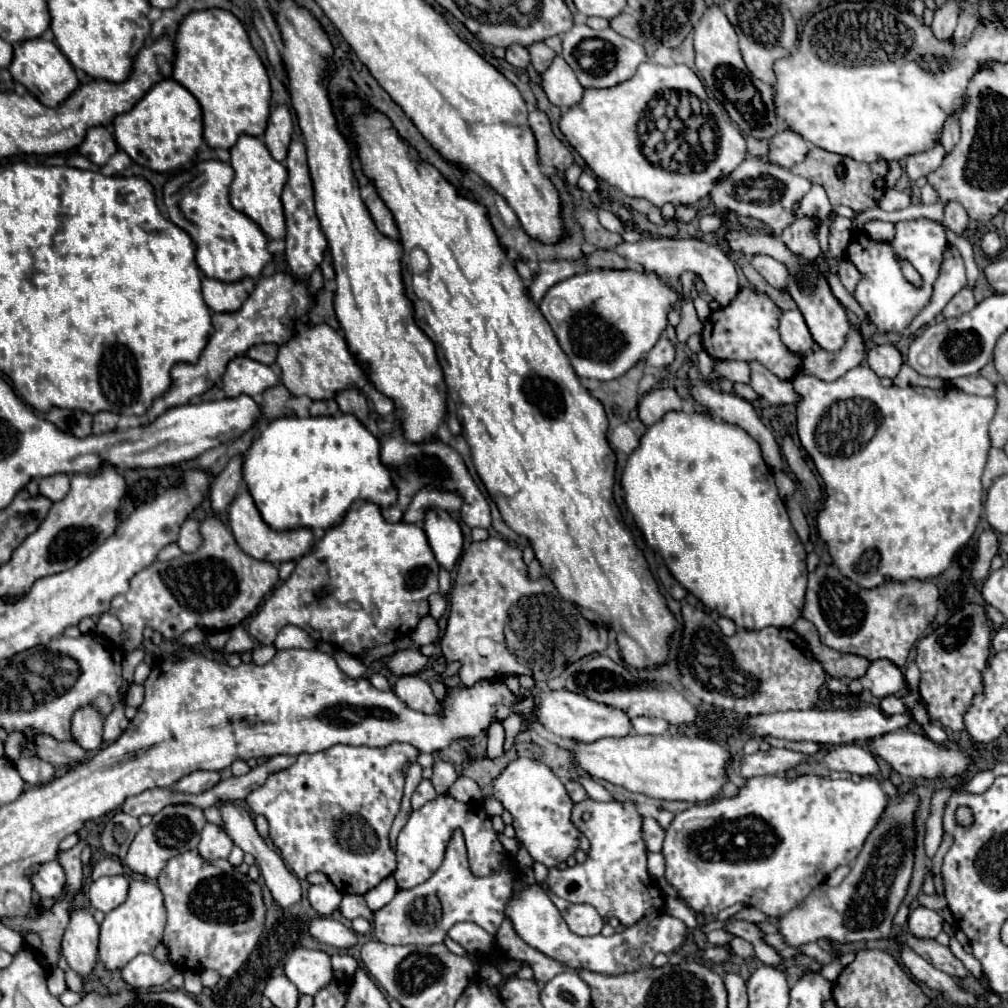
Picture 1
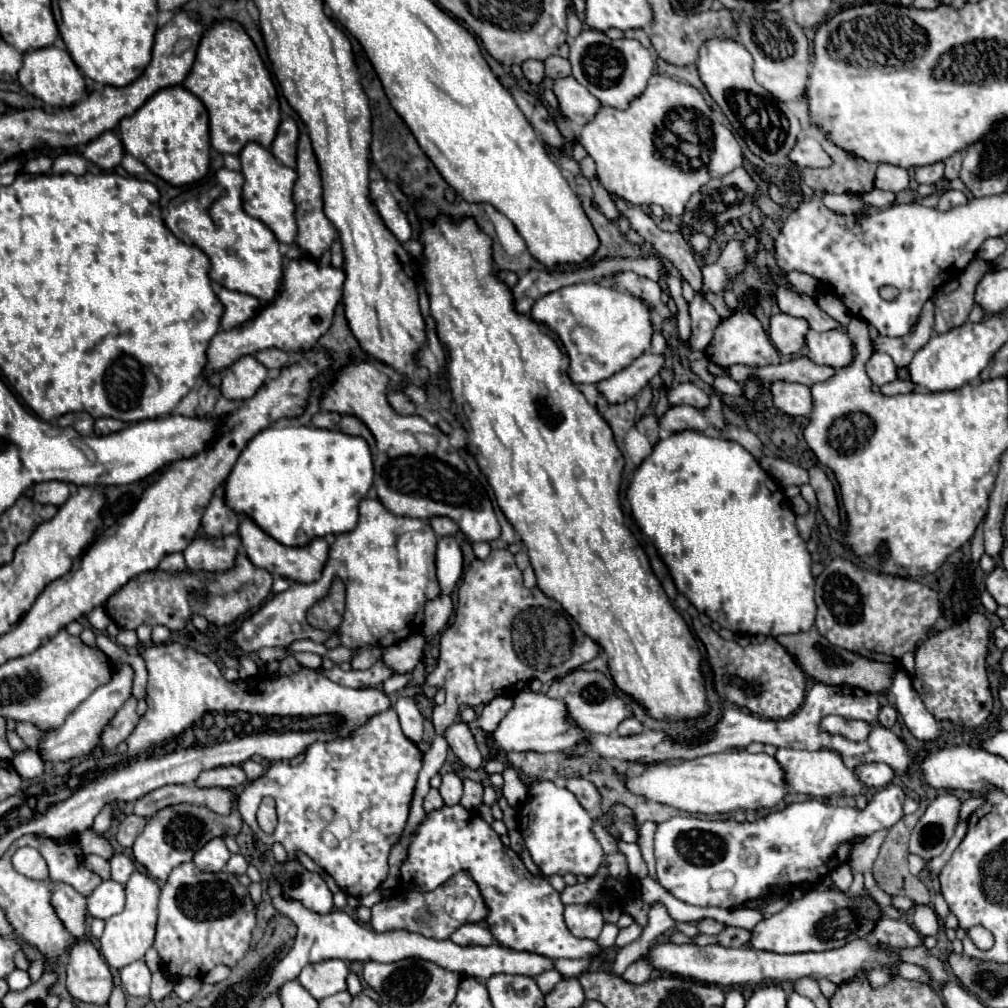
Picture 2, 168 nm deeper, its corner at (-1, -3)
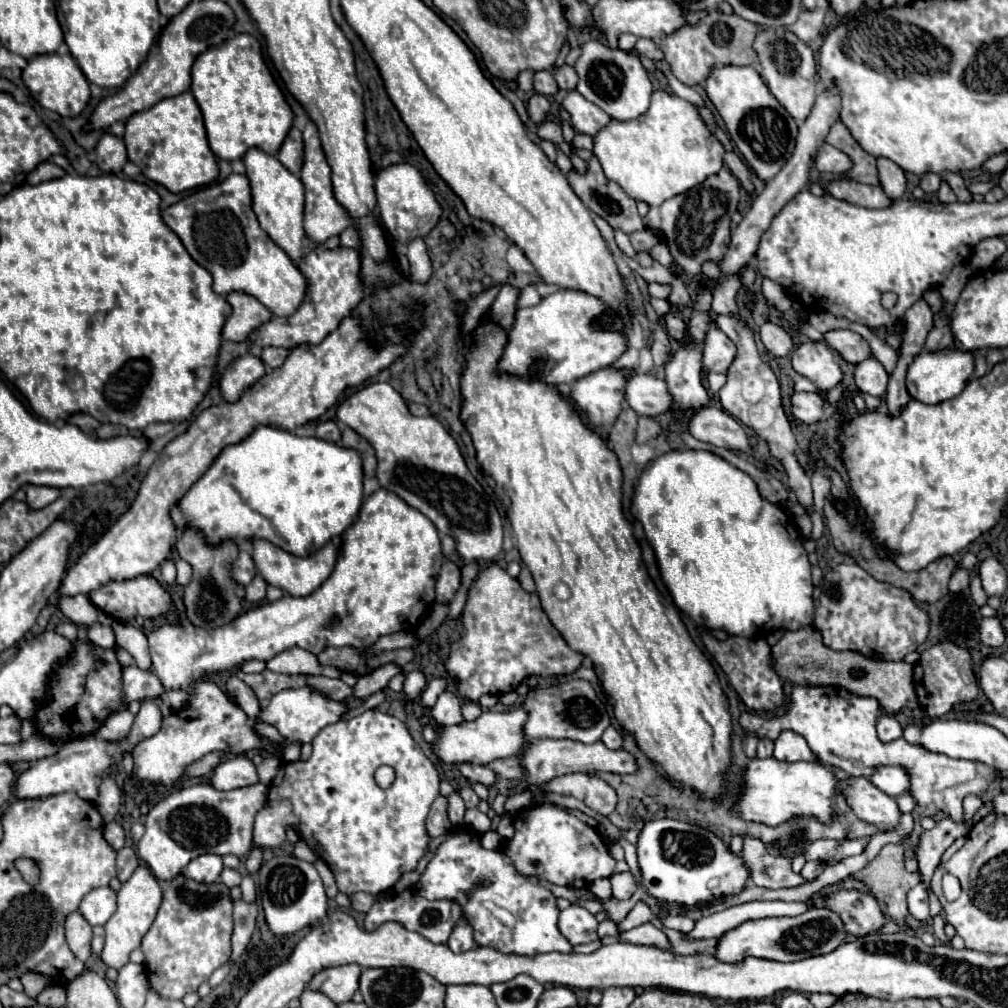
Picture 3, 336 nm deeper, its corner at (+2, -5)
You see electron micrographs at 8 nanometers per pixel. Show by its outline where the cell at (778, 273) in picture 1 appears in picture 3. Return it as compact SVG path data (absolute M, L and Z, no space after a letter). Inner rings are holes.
M829 330L823 336L825 336L825 342L851 364L859 364L861 360L871 356L867 340L863 340L863 336L851 330Z

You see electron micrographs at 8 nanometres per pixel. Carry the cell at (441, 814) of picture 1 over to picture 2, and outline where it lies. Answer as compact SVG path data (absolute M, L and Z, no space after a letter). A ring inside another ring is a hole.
M444 806L440 810L434 810L426 814L426 820L420 824L418 832L412 838L408 860L402 864L402 878L400 884L406 890L416 890L416 892L430 892L450 880L458 872L468 872L468 876L476 882L484 904L488 908L486 914L486 924L490 934L494 936L496 942L500 942L506 948L514 950L526 950L534 954L542 954L548 958L590 958L600 954L600 948L594 940L582 940L570 934L570 930L564 924L564 904L560 900L560 892L552 888L550 882L532 876L526 866L522 864L520 856L506 848L500 842L500 836L486 824L476 812L466 810L464 806Z

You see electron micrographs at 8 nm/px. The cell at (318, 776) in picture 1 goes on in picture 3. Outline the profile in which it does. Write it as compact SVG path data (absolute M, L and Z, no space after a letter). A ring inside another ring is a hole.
M367 710L351 720L339 720L325 726L313 738L313 754L309 760L283 762L279 766L277 776L269 784L267 802L255 816L253 842L261 848L279 846L285 840L285 830L293 828L303 840L311 840L319 846L315 854L331 868L339 892L347 896L355 892L379 894L393 888L403 872L415 870L419 858L425 854L431 840L425 832L425 818L437 794L439 772L415 744L407 726L391 714ZM381 764L395 770L395 782L385 790L373 780L373 772Z

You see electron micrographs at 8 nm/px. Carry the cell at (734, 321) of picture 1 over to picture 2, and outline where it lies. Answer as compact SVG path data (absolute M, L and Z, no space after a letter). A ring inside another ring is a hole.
M736 310L730 318L722 320L720 326L716 328L716 334L706 348L706 356L710 362L714 362L720 368L730 368L734 364L744 364L744 366L768 366L768 364L778 364L778 352L768 340L762 324L752 316L750 312L740 312Z

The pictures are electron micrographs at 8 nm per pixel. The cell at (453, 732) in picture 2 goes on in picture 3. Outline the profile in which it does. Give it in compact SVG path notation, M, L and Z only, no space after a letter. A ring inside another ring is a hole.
M463 762L459 764L461 774L471 780L471 782L481 782L485 786L491 786L495 782L495 772L483 764L471 764L471 762Z

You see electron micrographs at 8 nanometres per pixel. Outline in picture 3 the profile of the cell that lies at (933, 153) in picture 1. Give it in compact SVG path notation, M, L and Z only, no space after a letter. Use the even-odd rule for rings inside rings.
M923 174L919 186L921 186L927 194L935 194L935 192L939 190L939 184L941 184L941 176L939 176L939 174Z

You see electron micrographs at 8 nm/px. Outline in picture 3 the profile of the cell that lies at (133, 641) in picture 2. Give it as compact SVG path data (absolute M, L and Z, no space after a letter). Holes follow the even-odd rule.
M93 624L87 628L87 636L101 648L105 650L111 650L117 646L117 638L115 638L115 632L111 626L101 626L101 624Z

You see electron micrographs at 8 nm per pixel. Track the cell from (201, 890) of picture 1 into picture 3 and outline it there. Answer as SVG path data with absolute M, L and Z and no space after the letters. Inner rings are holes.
M185 874L175 876L165 888L157 918L141 942L151 986L165 998L183 998L187 992L197 992L199 984L229 960L231 934L233 900L229 888L223 882L203 884Z

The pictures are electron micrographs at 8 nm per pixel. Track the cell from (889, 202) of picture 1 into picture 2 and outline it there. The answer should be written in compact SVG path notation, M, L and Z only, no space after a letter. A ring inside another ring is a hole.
M872 188L870 192L866 192L866 194L856 194L864 204L868 204L868 206L872 206L872 208L878 208L878 210L882 210L882 208L888 208L888 206L892 206L894 204L894 194L892 192L884 192L884 190L880 190L880 188Z

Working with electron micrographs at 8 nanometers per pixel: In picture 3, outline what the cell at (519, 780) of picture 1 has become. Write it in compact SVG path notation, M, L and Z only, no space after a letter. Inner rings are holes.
M539 804L521 810L513 816L515 836L507 842L505 854L511 856L515 868L523 876L539 876L547 882L587 888L597 878L609 878L615 872L615 858L609 854L609 846L599 832L559 804Z

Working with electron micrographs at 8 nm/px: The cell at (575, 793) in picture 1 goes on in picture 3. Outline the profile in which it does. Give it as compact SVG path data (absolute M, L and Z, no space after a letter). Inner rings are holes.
M567 774L567 776L559 776L555 780L551 780L547 784L549 790L563 794L563 796L573 796L581 802L585 802L591 810L595 810L601 816L609 816L615 806L617 806L617 794L615 790L603 782L597 776L591 774Z

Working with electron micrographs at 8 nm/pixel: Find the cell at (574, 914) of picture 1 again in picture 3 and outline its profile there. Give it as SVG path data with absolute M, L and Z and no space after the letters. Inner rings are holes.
M575 904L561 910L559 914L559 930L571 944L587 944L587 942L599 940L597 924L599 922L589 910Z

